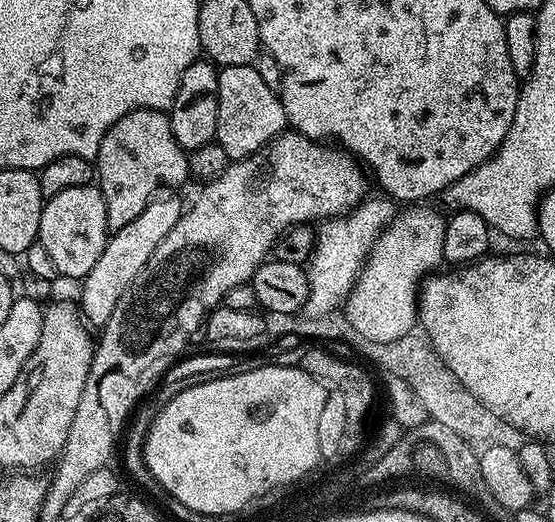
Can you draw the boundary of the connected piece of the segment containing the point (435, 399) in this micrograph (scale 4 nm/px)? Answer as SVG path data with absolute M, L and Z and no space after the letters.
M414 331L397 341L389 342L360 340L358 345L364 357L375 365L385 383L391 403L391 417L404 425L404 428L416 427L427 416L448 426L453 433L460 434L476 455L495 447L517 451L527 441L523 431L493 416L483 403L469 393L422 334Z

